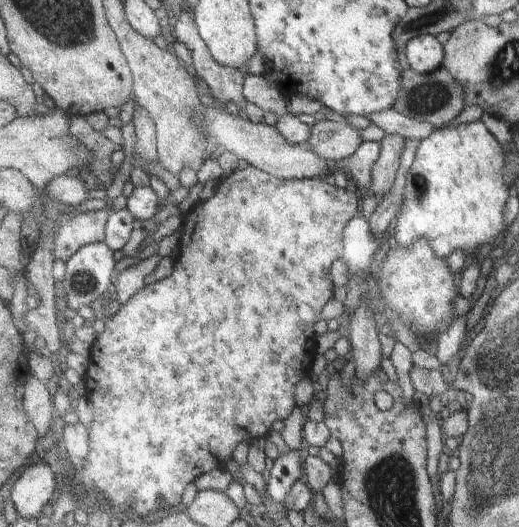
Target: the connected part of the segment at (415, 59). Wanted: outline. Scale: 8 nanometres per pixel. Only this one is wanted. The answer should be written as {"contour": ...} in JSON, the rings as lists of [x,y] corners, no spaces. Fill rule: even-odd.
{"contour":[[[424,34],[408,43],[404,55],[414,71],[429,74],[444,64],[445,47],[435,35]]]}

